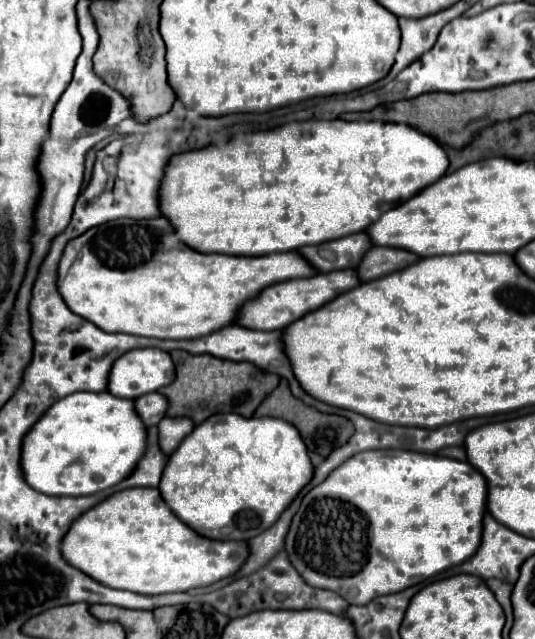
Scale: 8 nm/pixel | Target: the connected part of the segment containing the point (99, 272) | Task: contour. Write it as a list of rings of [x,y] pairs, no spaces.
[[[164,216],[152,218],[152,220],[132,220],[132,218],[120,218],[120,220],[112,220],[100,226],[94,226],[90,230],[86,230],[82,236],[70,240],[62,252],[62,260],[58,264],[58,292],[62,296],[62,300],[68,304],[68,308],[82,316],[84,320],[96,324],[98,328],[102,328],[104,332],[124,332],[124,334],[136,334],[136,336],[148,336],[148,338],[170,338],[170,340],[186,340],[186,338],[196,338],[196,336],[206,336],[208,332],[216,332],[216,328],[224,328],[224,324],[232,324],[236,320],[236,314],[240,310],[240,306],[254,298],[258,292],[262,292],[266,286],[272,286],[276,282],[284,282],[284,280],[292,280],[292,278],[306,278],[306,276],[314,276],[316,270],[302,258],[298,256],[298,252],[280,252],[280,254],[266,254],[266,256],[226,256],[226,254],[202,254],[196,252],[188,246],[184,246],[170,222]]]

